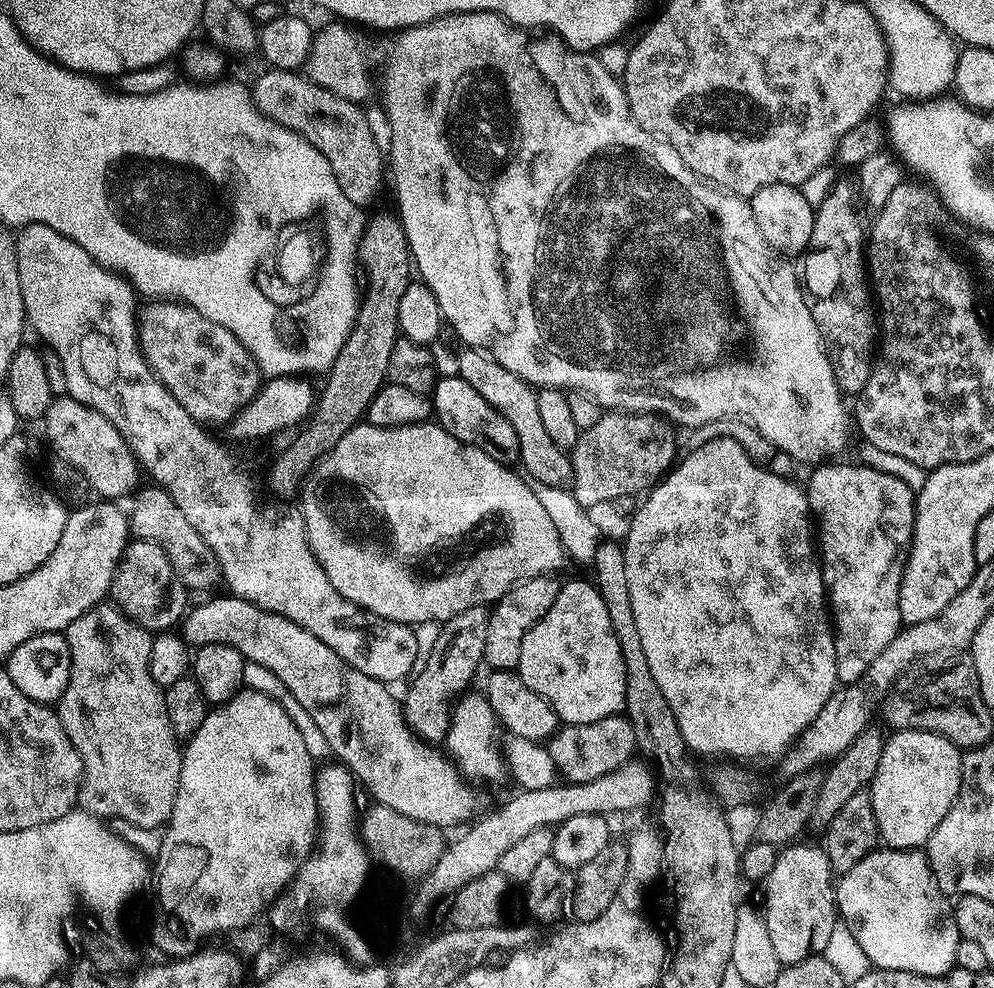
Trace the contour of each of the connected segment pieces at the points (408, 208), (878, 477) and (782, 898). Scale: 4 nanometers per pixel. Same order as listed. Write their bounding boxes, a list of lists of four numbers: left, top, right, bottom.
[[380,12,848,466],[806,462,916,686],[762,843,838,965]]

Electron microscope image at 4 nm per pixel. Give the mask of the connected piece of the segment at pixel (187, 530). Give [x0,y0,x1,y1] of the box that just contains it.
[128,484,221,593]

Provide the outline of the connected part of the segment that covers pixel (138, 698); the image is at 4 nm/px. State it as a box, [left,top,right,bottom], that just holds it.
[58,602,182,829]

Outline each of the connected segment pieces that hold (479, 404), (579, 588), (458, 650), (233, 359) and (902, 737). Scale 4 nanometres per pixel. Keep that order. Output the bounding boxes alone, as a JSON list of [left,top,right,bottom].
[[430,374,520,466],[515,580,628,725],[402,607,488,730],[138,298,262,422],[870,730,961,849]]

